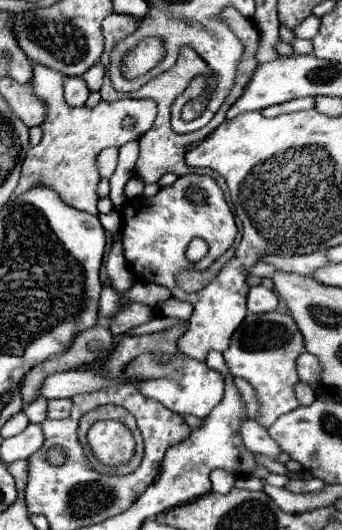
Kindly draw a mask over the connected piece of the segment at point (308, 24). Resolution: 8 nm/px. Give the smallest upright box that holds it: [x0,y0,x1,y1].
[293,16,321,38]

